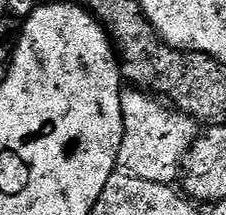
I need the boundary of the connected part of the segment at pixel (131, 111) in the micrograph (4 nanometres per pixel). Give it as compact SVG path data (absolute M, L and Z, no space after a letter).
M129 90L122 97L122 146L118 148L121 170L145 181L169 184L177 178L182 153L195 141L200 125L197 120L166 106L161 100L142 91Z

